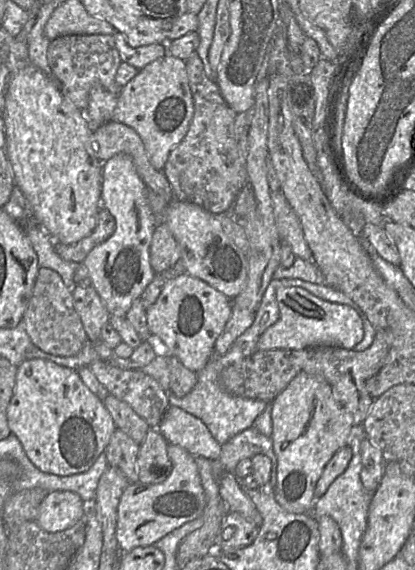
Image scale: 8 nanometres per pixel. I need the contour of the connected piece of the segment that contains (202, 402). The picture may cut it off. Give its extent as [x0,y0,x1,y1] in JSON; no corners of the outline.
[168,317,267,445]

